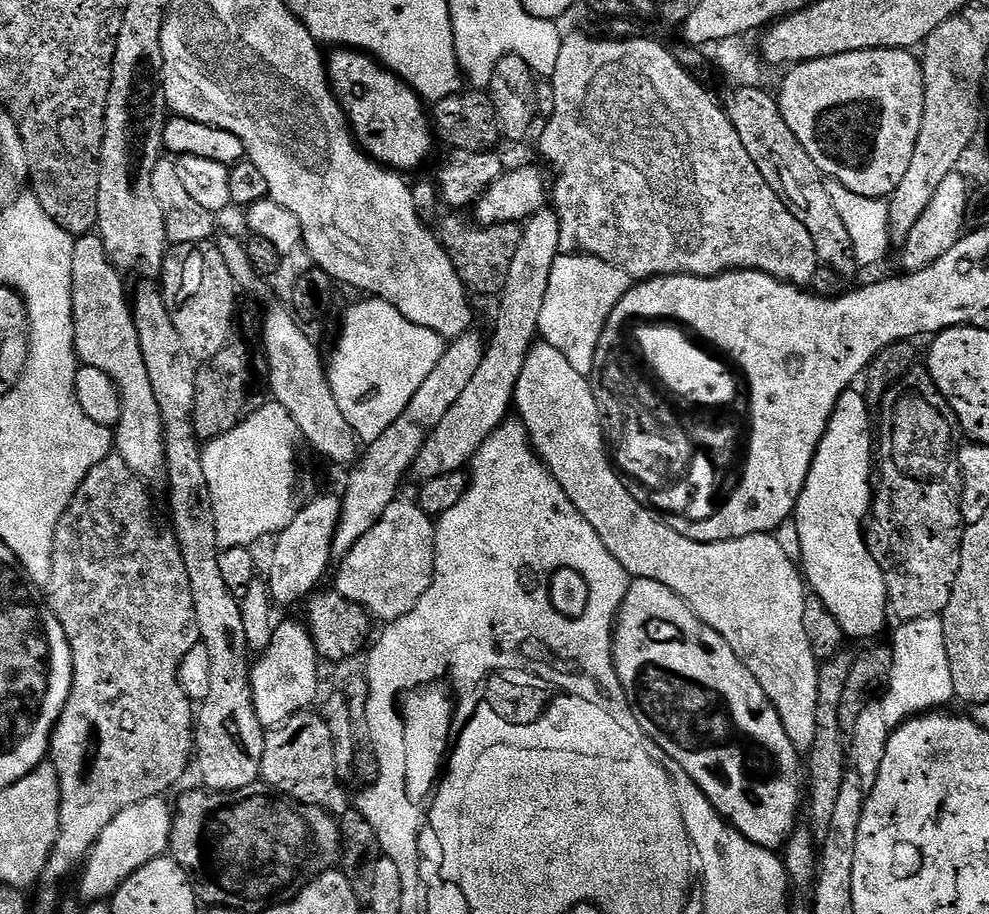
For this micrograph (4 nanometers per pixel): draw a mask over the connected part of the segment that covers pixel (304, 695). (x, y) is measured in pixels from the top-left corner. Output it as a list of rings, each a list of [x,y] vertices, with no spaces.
[[[296,620],[277,623],[272,630],[270,646],[259,653],[260,660],[251,665],[252,697],[258,722],[265,730],[280,728],[294,714],[311,709],[320,692],[320,667],[322,661],[316,655],[316,647],[307,627]]]

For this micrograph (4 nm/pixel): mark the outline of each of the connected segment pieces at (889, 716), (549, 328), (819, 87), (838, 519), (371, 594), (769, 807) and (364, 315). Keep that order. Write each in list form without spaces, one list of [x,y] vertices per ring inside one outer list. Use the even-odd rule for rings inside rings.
[[[927,616],[905,620],[890,639],[892,673],[888,676],[884,697],[879,701],[886,726],[895,730],[914,716],[943,709],[943,704],[953,703],[954,682],[950,678],[950,658],[946,658],[944,621],[940,616]]]
[[[583,254],[557,256],[554,266],[550,270],[550,286],[546,286],[542,314],[538,317],[538,332],[543,343],[554,346],[554,350],[558,350],[558,354],[562,354],[562,358],[566,358],[566,362],[570,362],[570,366],[574,366],[574,370],[578,370],[578,374],[591,377],[598,342],[602,338],[606,322],[610,318],[614,306],[618,306],[618,302],[622,302],[622,298],[632,289],[633,283],[632,277],[626,274],[626,270],[618,270],[618,266],[614,266],[610,262],[602,262],[598,258]]]
[[[863,48],[861,52],[847,52],[821,60],[805,60],[789,71],[792,73],[785,78],[784,85],[781,86],[780,92],[778,91],[782,118],[786,118],[786,126],[794,130],[794,138],[798,138],[806,154],[814,158],[818,170],[822,170],[828,180],[837,180],[842,186],[846,186],[846,190],[854,190],[854,194],[862,194],[862,198],[883,200],[891,197],[892,192],[898,190],[898,182],[902,182],[902,177],[910,167],[910,158],[914,158],[914,146],[918,142],[918,130],[922,126],[924,113],[924,69],[921,61],[917,57],[915,60],[912,55],[913,53],[906,48]]]
[[[858,390],[843,392],[838,398],[826,434],[816,451],[810,474],[796,503],[794,519],[798,538],[802,538],[799,563],[807,587],[822,600],[837,619],[845,637],[871,641],[890,620],[888,587],[878,562],[868,549],[866,532],[862,525],[869,519],[874,503],[874,416],[869,411],[865,393]]]
[[[398,498],[389,506],[386,514],[382,514],[382,518],[374,526],[374,530],[370,530],[370,534],[366,534],[354,546],[354,550],[350,550],[350,554],[342,557],[339,561],[340,569],[336,572],[335,591],[345,600],[368,609],[369,616],[377,621],[391,622],[410,614],[410,610],[418,606],[422,594],[430,590],[436,569],[436,525],[433,517],[422,511],[419,503],[412,501],[411,504],[404,499]]]
[[[633,579],[616,614],[612,664],[628,695],[634,718],[638,718],[638,726],[690,774],[717,814],[750,842],[763,848],[783,849],[788,837],[797,831],[796,819],[806,800],[802,752],[790,742],[790,734],[786,734],[778,710],[766,698],[766,690],[746,670],[738,654],[730,650],[726,638],[699,620],[690,605],[670,590],[670,586],[662,586],[657,580]]]
[[[364,298],[344,316],[344,329],[340,332],[340,341],[332,352],[332,360],[327,365],[328,384],[332,388],[334,398],[338,402],[338,410],[346,414],[346,422],[356,431],[361,441],[371,442],[386,434],[390,422],[394,422],[410,406],[410,398],[426,382],[430,370],[438,366],[438,358],[442,358],[446,341],[434,330],[426,330],[426,326],[418,326],[396,309],[393,304],[379,298]]]

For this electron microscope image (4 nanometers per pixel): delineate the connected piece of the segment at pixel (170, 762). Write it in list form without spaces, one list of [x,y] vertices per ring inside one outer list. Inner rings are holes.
[[[115,454],[107,456],[102,462],[98,462],[98,466],[94,466],[90,470],[90,474],[86,474],[86,478],[82,482],[82,486],[78,486],[66,514],[62,514],[62,518],[54,530],[52,573],[50,574],[50,582],[46,586],[46,603],[48,609],[56,615],[62,626],[72,655],[72,693],[66,702],[63,714],[60,715],[60,723],[56,725],[54,736],[57,741],[72,740],[76,736],[77,742],[84,744],[91,738],[93,732],[96,737],[93,738],[92,744],[96,749],[89,756],[74,757],[68,764],[68,776],[72,780],[78,779],[83,772],[88,773],[84,776],[84,784],[64,782],[60,785],[62,797],[60,801],[60,829],[58,830],[58,838],[52,847],[48,864],[44,868],[43,879],[45,881],[60,880],[63,876],[70,875],[76,867],[77,871],[85,863],[89,852],[98,842],[102,830],[106,830],[106,826],[110,826],[110,822],[114,822],[114,818],[118,818],[118,814],[122,814],[122,810],[126,806],[134,806],[146,798],[164,796],[167,793],[167,788],[174,787],[183,778],[188,764],[190,768],[194,760],[194,704],[188,699],[186,690],[182,690],[180,685],[182,658],[186,658],[186,654],[190,654],[190,650],[194,650],[194,646],[200,643],[200,631],[194,614],[194,594],[190,594],[190,578],[186,575],[186,562],[182,562],[182,550],[178,546],[176,535],[171,530],[160,532],[159,526],[155,524],[156,516],[152,513],[152,500],[144,488],[147,488],[145,481],[139,480],[130,470],[130,466],[126,466],[126,462],[122,462],[120,456]]]

